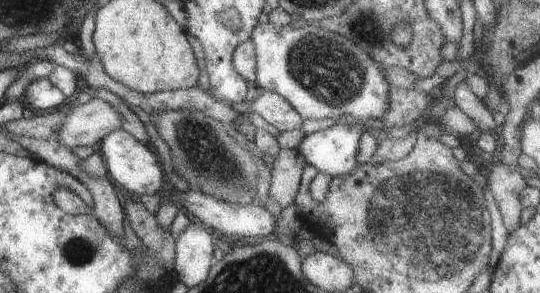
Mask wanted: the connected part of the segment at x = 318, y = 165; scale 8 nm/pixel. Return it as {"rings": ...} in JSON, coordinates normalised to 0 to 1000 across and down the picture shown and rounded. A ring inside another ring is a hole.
{"rings":[[[626,413],[619,430],[593,451],[574,454],[563,464],[550,505],[569,560],[587,587],[609,594],[615,608],[648,594],[659,563],[661,519],[667,502],[667,474],[672,437],[654,413]]]}

